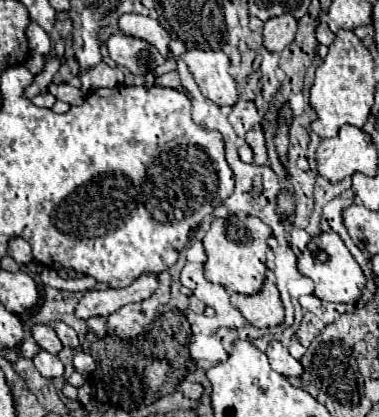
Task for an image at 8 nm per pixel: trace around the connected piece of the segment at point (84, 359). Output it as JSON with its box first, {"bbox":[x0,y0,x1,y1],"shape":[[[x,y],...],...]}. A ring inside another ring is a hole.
{"bbox":[73,349,95,377],"shape":[[[81,349],[75,353],[75,357],[73,357],[73,365],[75,365],[75,371],[77,373],[81,373],[81,375],[85,375],[85,377],[89,377],[93,371],[95,371],[95,361],[93,361],[93,357],[89,355],[89,353],[83,353]]]}

